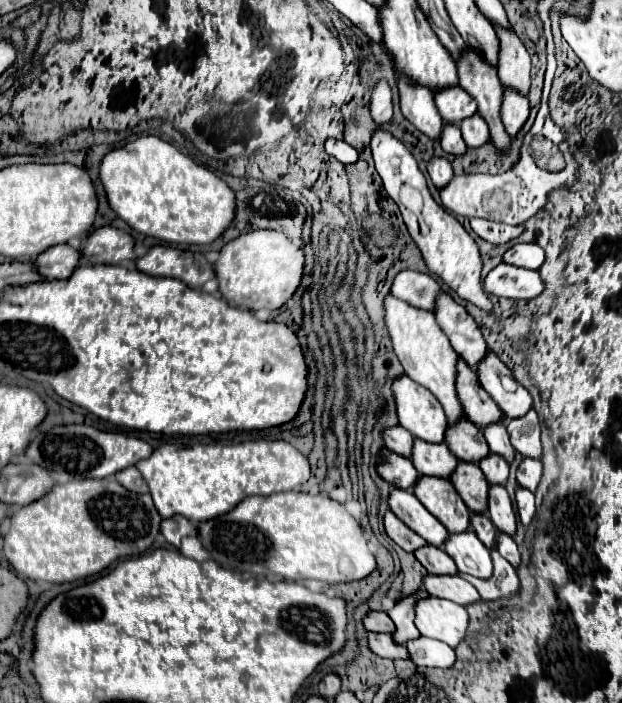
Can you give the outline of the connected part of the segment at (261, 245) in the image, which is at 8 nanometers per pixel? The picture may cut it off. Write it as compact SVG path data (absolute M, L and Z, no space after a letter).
M251 230L227 242L213 264L219 294L231 304L249 310L277 310L299 286L303 272L303 252L287 236L275 230Z

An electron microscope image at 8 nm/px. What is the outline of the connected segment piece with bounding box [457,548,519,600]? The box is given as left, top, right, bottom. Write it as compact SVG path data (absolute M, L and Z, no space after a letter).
M495 548L491 550L491 558L493 558L493 578L481 580L481 578L469 578L467 574L461 574L461 572L457 574L463 576L467 582L471 582L475 590L481 594L481 598L485 600L513 596L519 590L519 578L515 574L515 568Z

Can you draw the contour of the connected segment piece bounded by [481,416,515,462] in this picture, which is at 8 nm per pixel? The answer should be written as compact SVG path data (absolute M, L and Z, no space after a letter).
M503 416L501 420L493 422L493 424L487 424L481 428L481 432L485 434L485 440L489 444L489 450L501 454L507 462L511 462L515 450L509 442L509 436L507 436L507 416Z

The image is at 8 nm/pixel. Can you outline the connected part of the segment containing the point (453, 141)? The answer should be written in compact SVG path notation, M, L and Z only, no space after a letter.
M445 122L443 130L441 130L441 146L445 152L449 154L463 154L467 150L465 140L461 138L461 130L459 126L453 126L453 122Z

